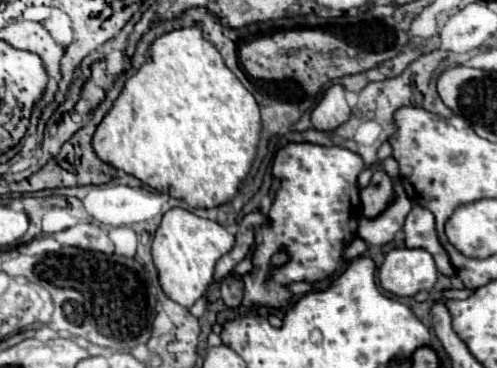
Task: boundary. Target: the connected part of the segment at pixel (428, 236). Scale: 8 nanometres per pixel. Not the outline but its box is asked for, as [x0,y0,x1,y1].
[404,206,454,276]

